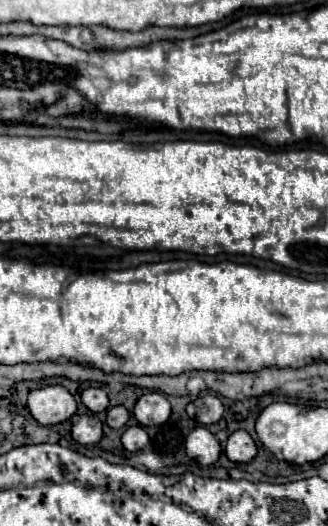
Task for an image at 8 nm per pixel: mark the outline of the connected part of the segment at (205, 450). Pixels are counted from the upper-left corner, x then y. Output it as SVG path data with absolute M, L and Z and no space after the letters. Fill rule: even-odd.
M198 426L194 428L188 436L186 436L186 454L190 458L194 458L196 462L204 464L204 466L210 466L218 460L220 456L220 442L216 440L216 436L206 430L204 426Z

